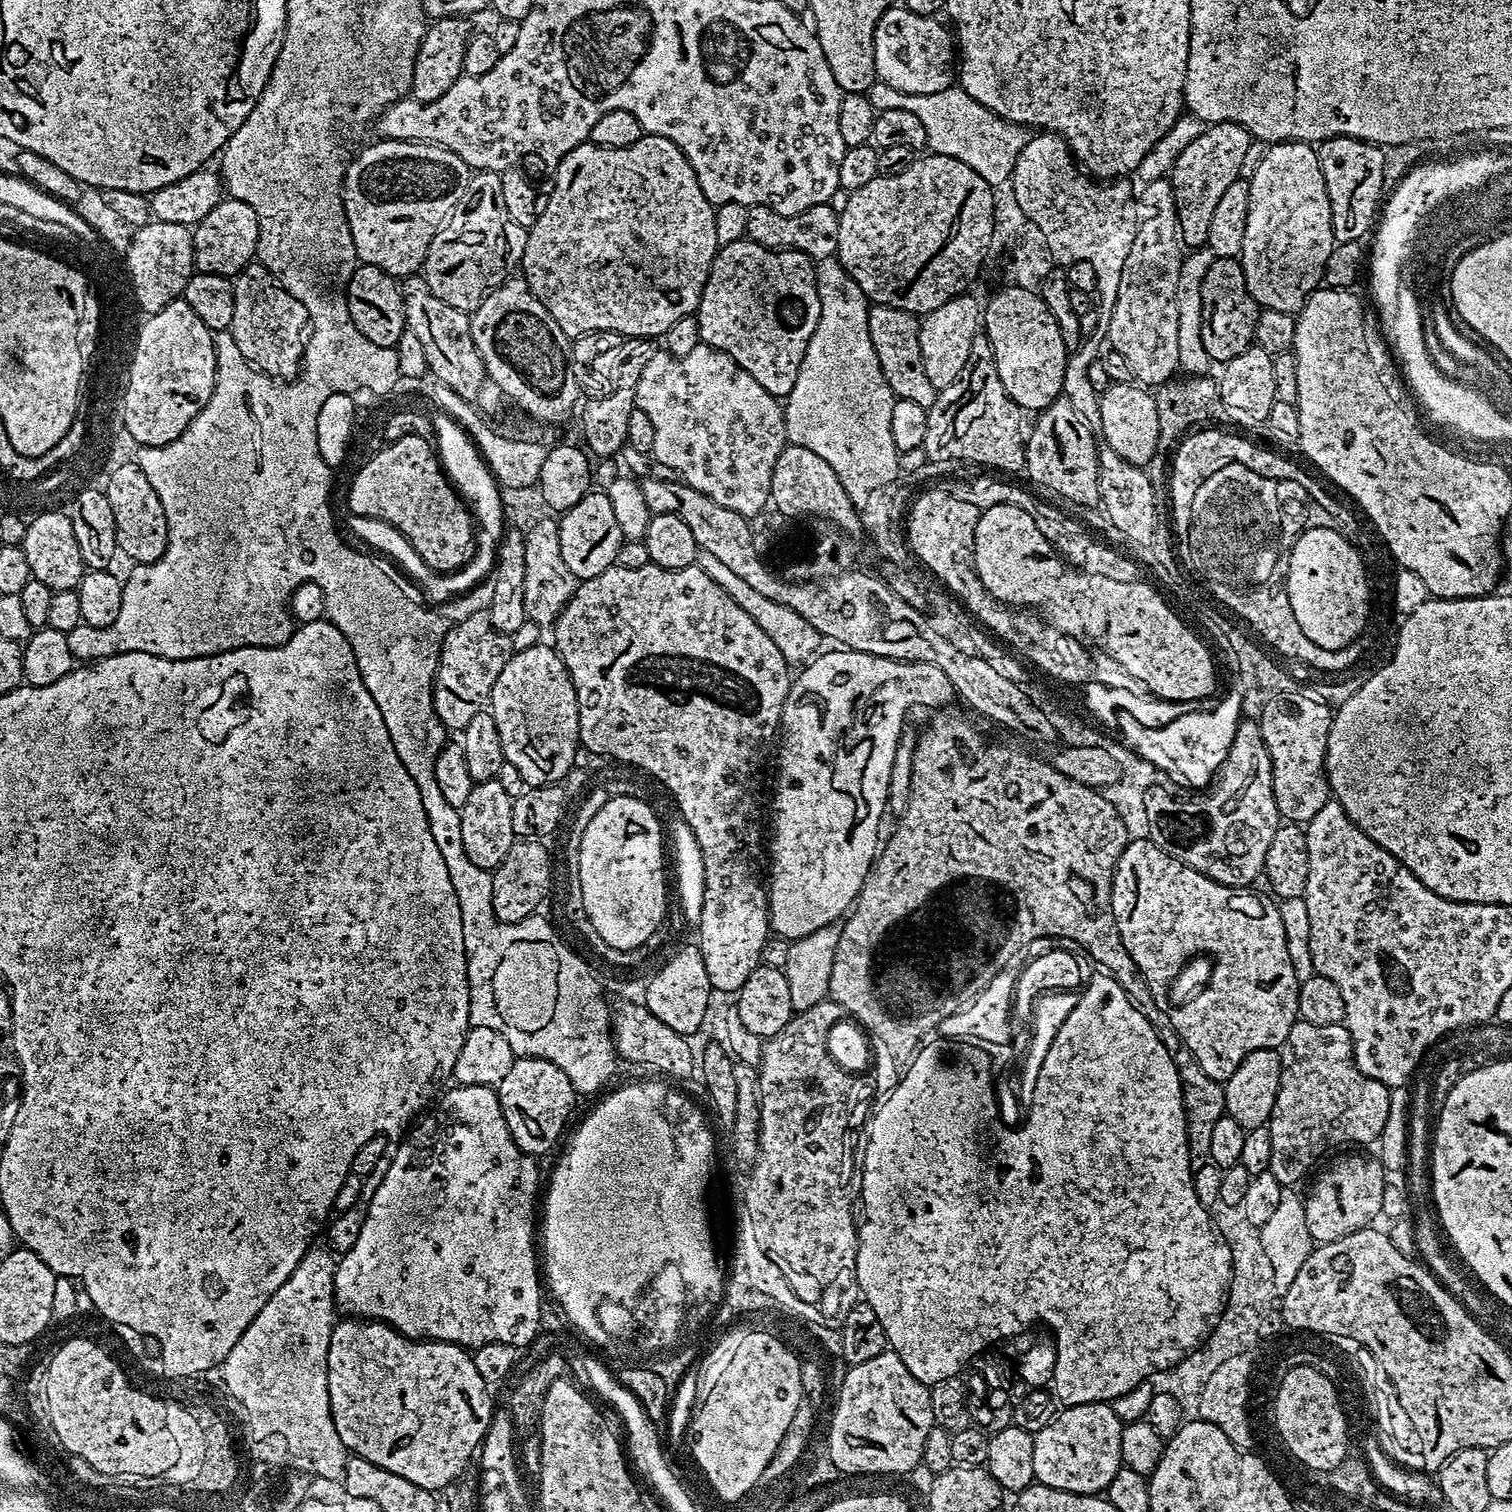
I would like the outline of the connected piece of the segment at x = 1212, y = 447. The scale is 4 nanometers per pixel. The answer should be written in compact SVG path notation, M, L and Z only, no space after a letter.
M1208 426L1203 430L1193 431L1181 440L1176 451L1171 453L1172 477L1168 480L1168 488L1172 491L1172 516L1176 522L1184 521L1189 511L1190 497L1198 494L1198 486L1210 478L1222 466L1231 464L1241 464L1256 474L1262 474L1266 478L1275 480L1289 480L1299 484L1308 484L1310 478L1292 460L1287 460L1284 456L1279 456L1276 452L1271 452L1268 448L1263 448L1260 444L1255 444L1252 440L1247 440L1244 436L1235 436L1232 430L1221 430L1216 426Z

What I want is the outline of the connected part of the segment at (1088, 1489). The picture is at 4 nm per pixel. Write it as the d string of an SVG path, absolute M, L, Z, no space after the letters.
M1111 1403L1074 1404L1057 1411L1046 1430L1035 1433L1034 1474L1039 1483L1083 1496L1103 1493L1110 1478L1121 1468L1124 1425L1114 1414Z

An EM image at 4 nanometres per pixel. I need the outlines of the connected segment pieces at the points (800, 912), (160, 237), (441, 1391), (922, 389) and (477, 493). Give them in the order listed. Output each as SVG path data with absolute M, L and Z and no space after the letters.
M836 650L840 652L821 651L812 657L799 669L798 675L793 679L792 689L784 703L784 712L780 715L782 725L782 740L784 745L780 748L780 773L776 776L776 797L771 797L770 808L776 813L770 816L770 883L768 889L768 914L770 928L777 937L788 942L802 939L806 934L814 934L814 930L835 925L855 905L860 895L864 880L872 870L873 863L878 855L876 835L882 831L880 819L884 813L884 805L888 803L888 783L890 770L894 762L896 747L900 741L900 733L906 727L904 719L908 716L908 707L911 704L925 704L932 710L940 710L954 700L954 691L950 679L938 666L920 663L908 663L905 660L891 660L885 656L875 656L865 652L851 650Z
M149 219L148 224L142 225L141 228L135 229L132 233L132 240L129 242L129 262L132 270L131 275L135 277L140 303L144 305L144 308L162 310L171 300L178 300L183 297L186 282L194 274L192 228L186 224Z
M340 1318L332 1328L330 1334L330 1350L328 1351L328 1393L330 1394L330 1410L334 1428L338 1430L338 1436L342 1438L345 1448L353 1456L366 1458L366 1462L374 1462L390 1474L398 1474L406 1478L406 1482L414 1482L414 1486L422 1486L427 1492L439 1493L439 1488L447 1489L456 1483L465 1467L473 1463L478 1449L484 1442L484 1436L491 1426L494 1406L490 1385L482 1382L472 1361L472 1352L459 1344L447 1344L441 1340L412 1340L404 1336L390 1324L383 1324L380 1320L366 1320L363 1318Z
M872 304L868 310L870 342L874 342L874 354L878 354L878 366L890 386L896 400L914 402L923 408L932 408L938 389L926 378L922 367L922 346L918 346L921 317L914 312L898 310L894 306Z
M438 412L431 419L435 435L434 442L437 455L440 457L441 467L453 483L453 487L470 505L471 513L479 526L474 538L475 548L472 556L478 560L488 560L489 566L494 568L497 563L496 552L506 531L500 486L480 455L474 441L449 414Z

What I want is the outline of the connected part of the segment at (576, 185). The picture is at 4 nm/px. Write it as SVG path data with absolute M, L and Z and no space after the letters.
M651 134L642 135L638 138L638 142L634 142L630 146L622 146L621 148L603 148L597 144L585 142L578 145L574 150L570 150L570 154L563 156L560 163L555 165L554 172L556 172L556 177L552 180L552 193L547 193L544 209L538 218L538 222L534 222L534 226L527 229L528 237L526 238L526 246L524 247L524 255L520 257L518 264L519 267L524 267L524 269L522 269L522 275L528 284L528 289L536 295L538 302L542 302L546 306L550 318L554 318L554 322L558 322L560 329L570 338L581 336L587 332L617 332L618 335L625 338L631 338L631 336L656 336L656 338L660 338L663 337L666 330L670 330L670 326L674 326L674 322L678 322L678 318L686 318L687 316L693 315L697 306L700 304L702 290L706 286L708 275L712 269L712 263L718 251L716 235L714 234L714 214L716 213L716 209L706 198L706 194L702 194L702 186L698 186L698 178L686 158L686 154L682 154L682 150L678 145L674 142L670 142L670 138L662 138L661 136Z

